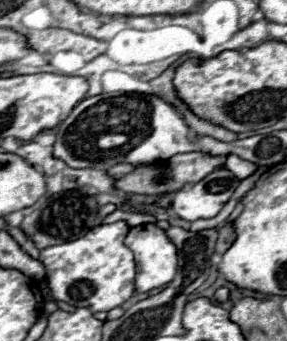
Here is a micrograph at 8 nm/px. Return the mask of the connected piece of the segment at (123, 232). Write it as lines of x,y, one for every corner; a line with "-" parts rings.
126,221
112,225
98,225
84,237
52,245
40,251
40,263
46,269
46,281
54,301
64,301
74,307
86,307
90,311
110,311
120,307
134,293
136,261
134,253
124,245
130,231

